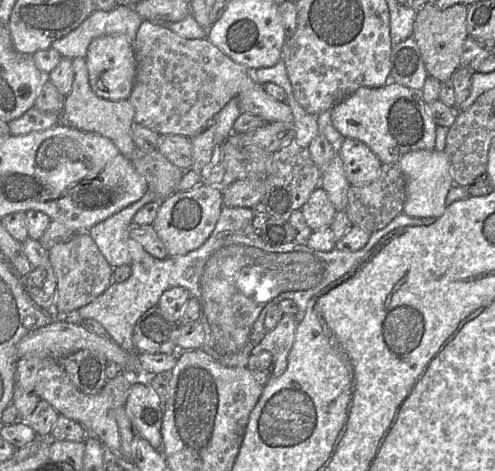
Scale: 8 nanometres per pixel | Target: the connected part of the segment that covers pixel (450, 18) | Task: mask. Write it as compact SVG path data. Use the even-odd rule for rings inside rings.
M426 3L417 11L413 37L420 48L428 76L433 76L440 82L450 80L453 73L461 66L463 46L469 37L467 31L468 6L455 4L447 8L438 8L431 3Z

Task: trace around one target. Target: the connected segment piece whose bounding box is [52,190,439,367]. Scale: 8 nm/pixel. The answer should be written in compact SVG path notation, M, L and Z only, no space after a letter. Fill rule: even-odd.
M148 190L140 200L88 231L113 269L122 265L131 267L127 280L112 283L90 304L67 315L52 315L52 319L65 322L95 320L105 328L110 339L125 351L135 354L132 336L139 318L158 305L163 292L182 287L200 304L199 321L205 332L202 349L228 367L248 366L253 349L267 333L265 318L270 308L290 299L296 303L299 313L304 313L313 296L346 274L389 232L405 226L430 226L439 218L416 218L401 213L386 227L371 233L362 249L342 251L335 247L325 252L295 241L279 246L266 244L254 230L255 215L251 208L223 206L213 232L203 245L185 255L160 260L146 252L130 236L135 214L145 204L155 200L156 195Z

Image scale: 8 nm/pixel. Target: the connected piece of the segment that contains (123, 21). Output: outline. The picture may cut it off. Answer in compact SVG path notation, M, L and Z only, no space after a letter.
M116 5L110 11L95 9L77 28L50 47L61 57L85 58L89 44L101 36L123 35L132 44L142 21L133 7Z

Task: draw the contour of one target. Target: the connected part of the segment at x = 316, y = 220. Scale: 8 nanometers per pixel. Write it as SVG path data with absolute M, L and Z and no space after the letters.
M319 186L300 209L312 231L331 228L337 213L325 190Z

